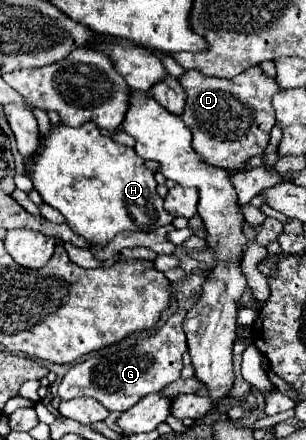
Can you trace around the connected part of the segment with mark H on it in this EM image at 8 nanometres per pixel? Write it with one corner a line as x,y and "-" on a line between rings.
86,122
80,128
68,128
64,124
52,126
50,136
44,140
44,148
38,150
38,160
32,166
32,182
42,200
62,212
68,226
82,236
92,248
106,248
116,234
122,232
150,232
156,226
172,224
174,218
164,208
164,200
156,192
154,172
144,166
144,160
128,146
116,144
110,136
104,136
94,122

